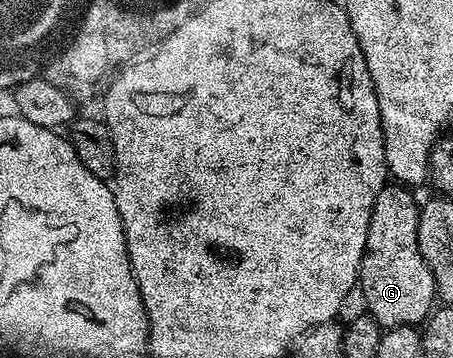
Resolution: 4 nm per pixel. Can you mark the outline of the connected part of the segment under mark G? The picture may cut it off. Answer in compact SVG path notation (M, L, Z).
M398 182L383 185L373 214L369 218L369 234L359 267L358 291L363 291L366 311L378 322L380 329L419 326L430 317L436 303L433 274L425 262L417 242L420 201L410 187Z

